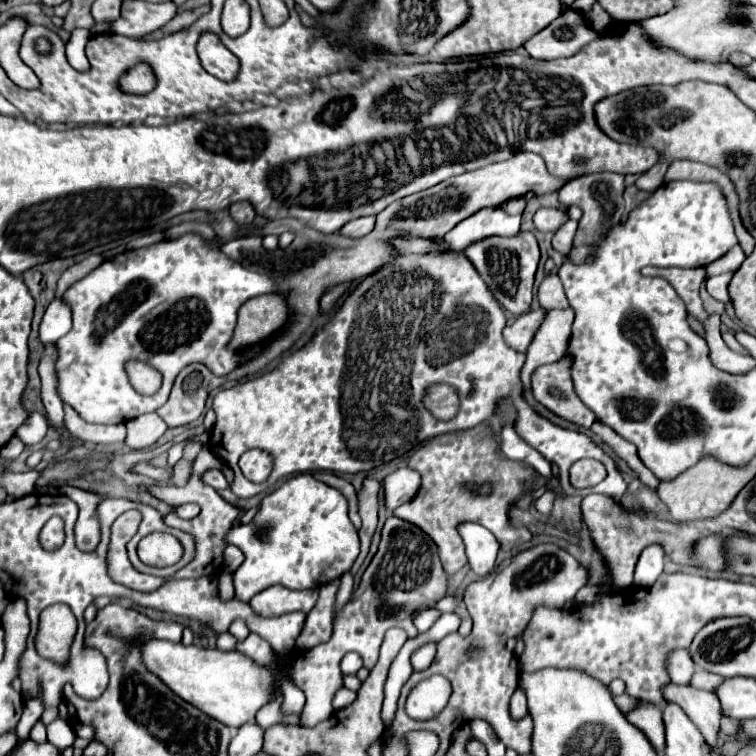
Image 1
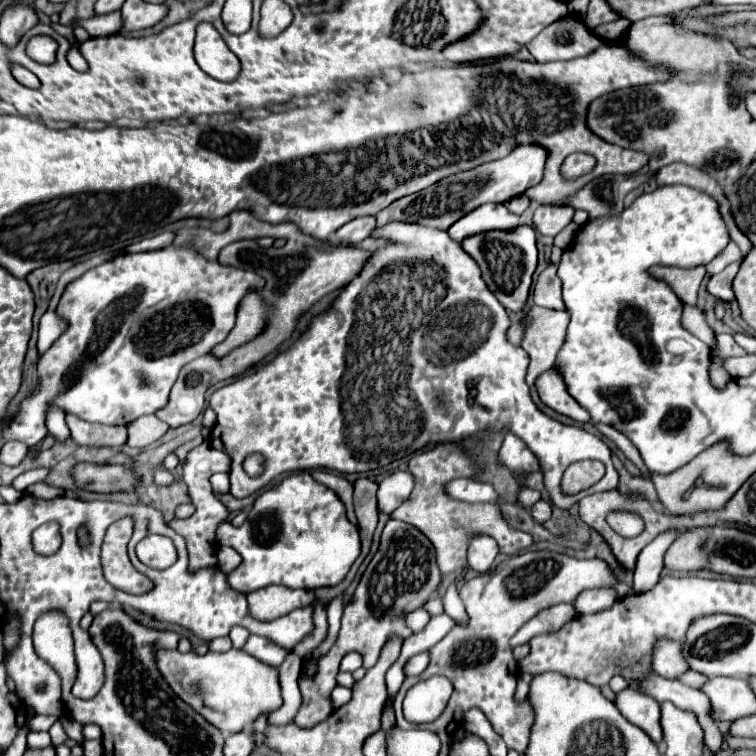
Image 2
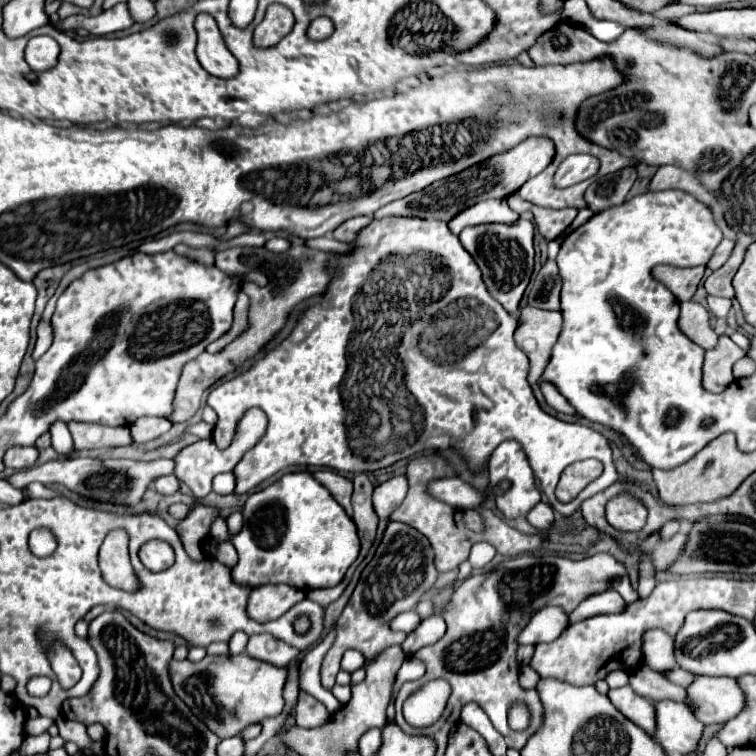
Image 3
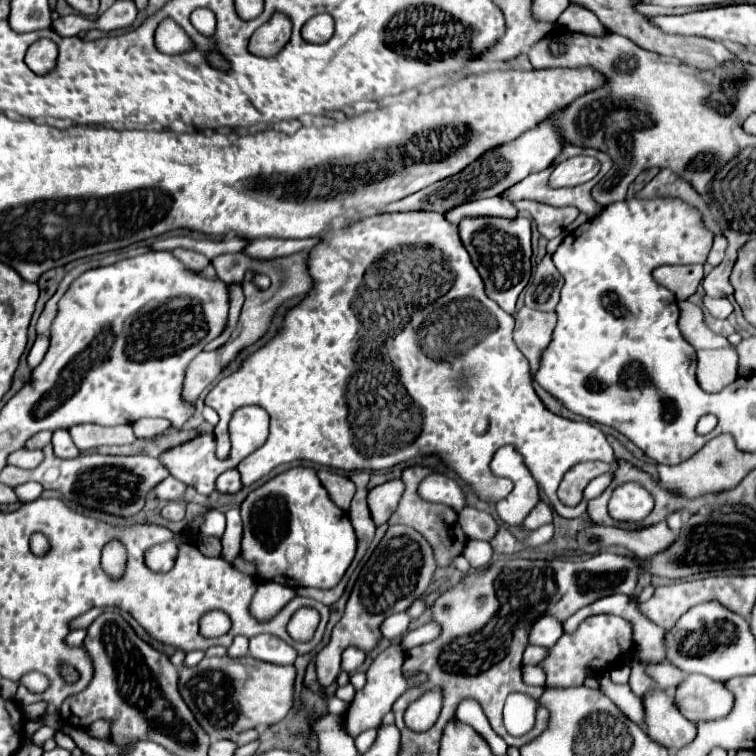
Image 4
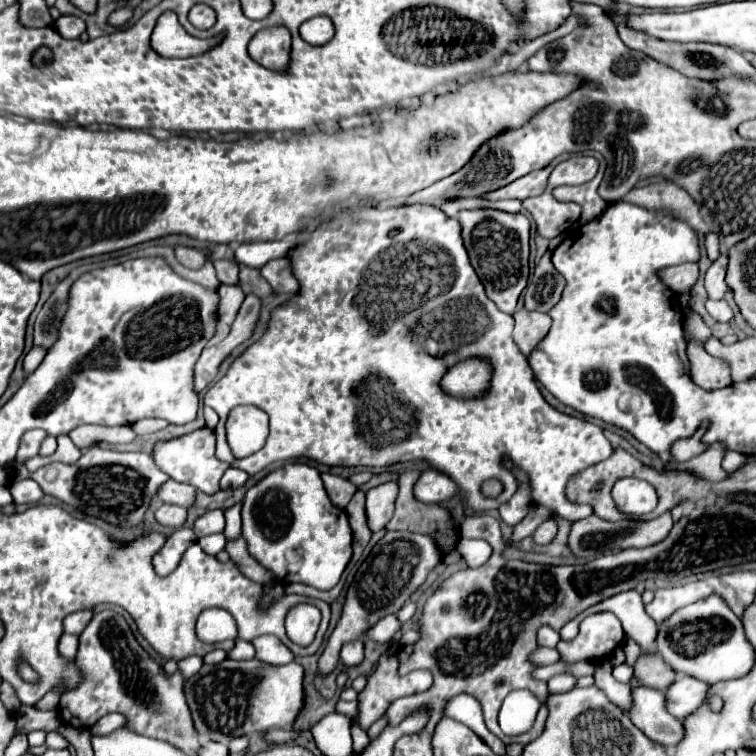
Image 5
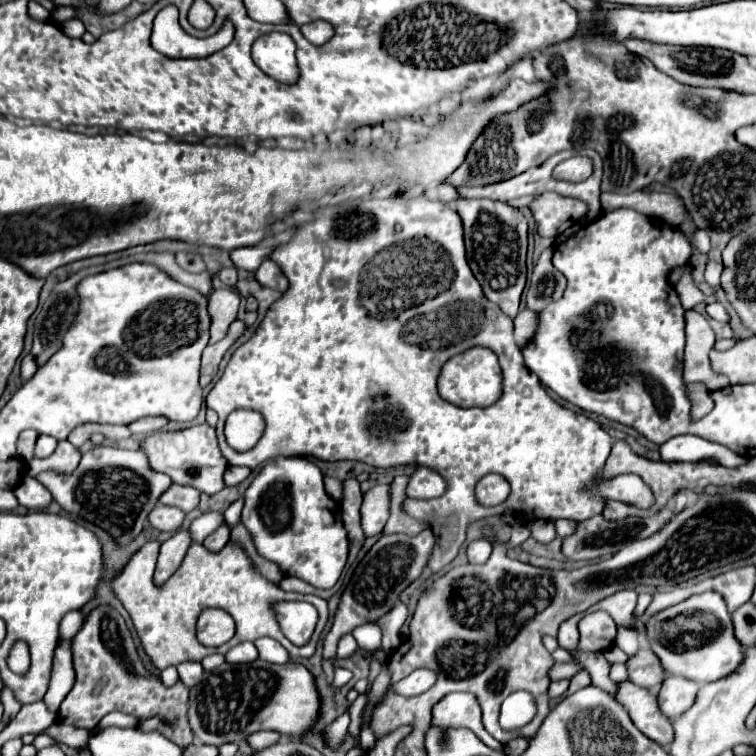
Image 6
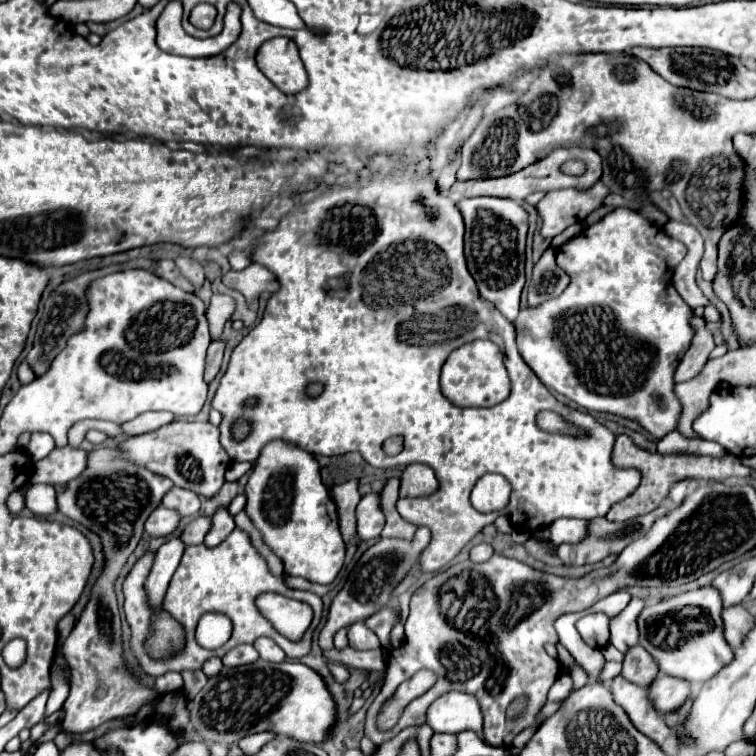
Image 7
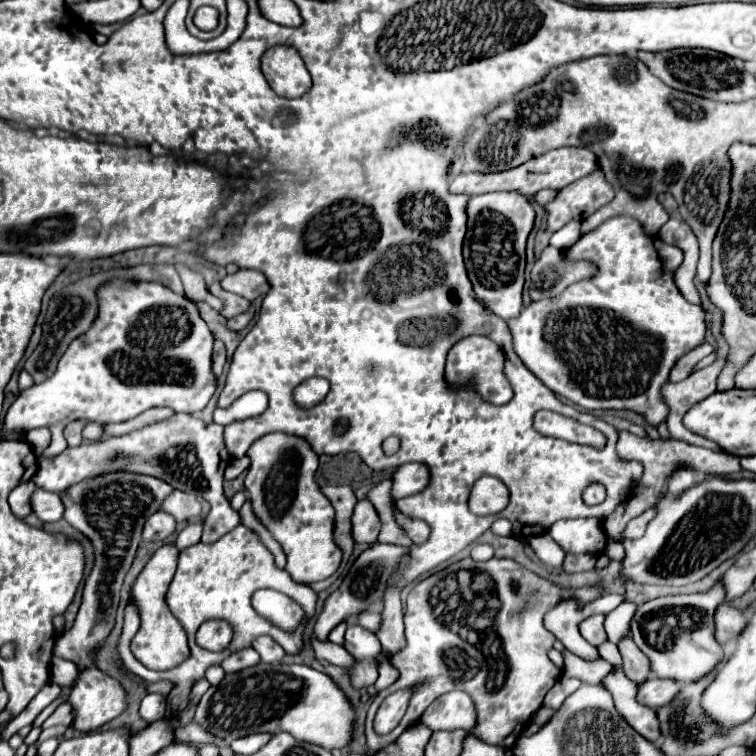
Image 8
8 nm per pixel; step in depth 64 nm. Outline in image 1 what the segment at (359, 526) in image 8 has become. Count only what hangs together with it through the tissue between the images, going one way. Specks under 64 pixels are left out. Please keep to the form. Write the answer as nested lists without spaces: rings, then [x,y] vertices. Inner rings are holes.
[[[400,468],[388,474],[382,482],[384,486],[384,506],[386,510],[396,510],[400,504],[414,498],[420,488],[420,474],[410,468]]]

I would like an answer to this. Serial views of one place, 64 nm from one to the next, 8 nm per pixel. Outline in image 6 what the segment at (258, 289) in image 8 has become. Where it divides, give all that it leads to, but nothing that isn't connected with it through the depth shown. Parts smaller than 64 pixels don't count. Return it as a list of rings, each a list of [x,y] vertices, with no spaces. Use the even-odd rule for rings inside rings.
[[[264,260],[260,264],[260,268],[254,272],[254,280],[258,280],[258,284],[264,288],[272,288],[278,292],[286,290],[286,278],[272,260]]]

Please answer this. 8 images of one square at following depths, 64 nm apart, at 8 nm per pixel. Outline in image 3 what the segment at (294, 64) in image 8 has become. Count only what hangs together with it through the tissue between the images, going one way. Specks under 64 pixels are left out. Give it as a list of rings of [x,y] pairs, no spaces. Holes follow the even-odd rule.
[[[272,4],[266,10],[264,20],[254,30],[254,44],[258,48],[269,48],[289,34],[294,26],[294,16],[288,8]]]

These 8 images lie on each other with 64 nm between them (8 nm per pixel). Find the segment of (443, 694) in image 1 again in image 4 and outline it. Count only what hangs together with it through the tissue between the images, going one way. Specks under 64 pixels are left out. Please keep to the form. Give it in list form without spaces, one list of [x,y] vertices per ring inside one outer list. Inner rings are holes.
[[[432,690],[426,696],[418,698],[408,706],[408,712],[404,714],[406,726],[410,730],[428,730],[440,714],[440,704],[442,704],[440,690]]]

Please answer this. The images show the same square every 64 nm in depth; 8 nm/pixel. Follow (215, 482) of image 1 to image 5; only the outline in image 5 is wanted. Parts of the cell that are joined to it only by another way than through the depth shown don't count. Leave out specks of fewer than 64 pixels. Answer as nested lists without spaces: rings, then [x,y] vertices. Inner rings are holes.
[[[228,468],[228,470],[224,472],[224,476],[222,476],[220,486],[222,486],[222,490],[240,488],[246,480],[248,480],[248,474],[246,474],[244,470],[240,470],[240,468]]]

